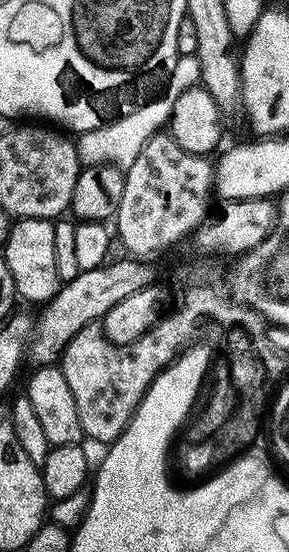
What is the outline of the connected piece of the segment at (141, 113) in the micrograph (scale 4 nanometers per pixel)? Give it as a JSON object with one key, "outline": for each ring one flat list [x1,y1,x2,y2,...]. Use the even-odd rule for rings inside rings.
{"outline":[[197,55,182,56,167,81,169,89,166,90,165,96,143,105,142,108,134,107,132,109,134,112,130,116,125,116,122,120,110,119,102,128,86,132,80,137,79,151,82,165,94,168,100,164,113,164,122,170,135,166,135,158,139,158,139,154,143,154,143,146,147,146,147,142,151,142,151,138,162,135,170,127,175,102,179,102,179,98,187,90,198,87,202,83,201,79,203,79,203,73]]}

